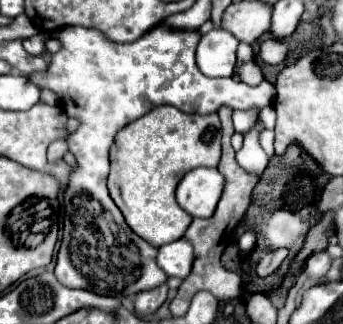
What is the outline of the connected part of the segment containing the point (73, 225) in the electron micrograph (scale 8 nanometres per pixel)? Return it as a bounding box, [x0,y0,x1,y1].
[30,25,276,299]

